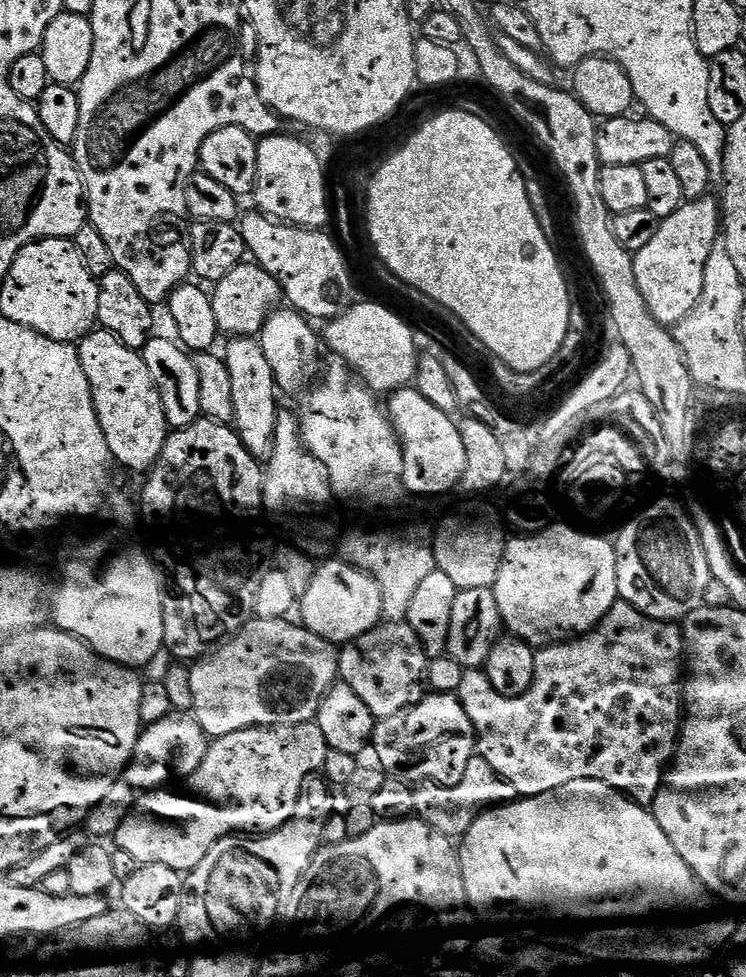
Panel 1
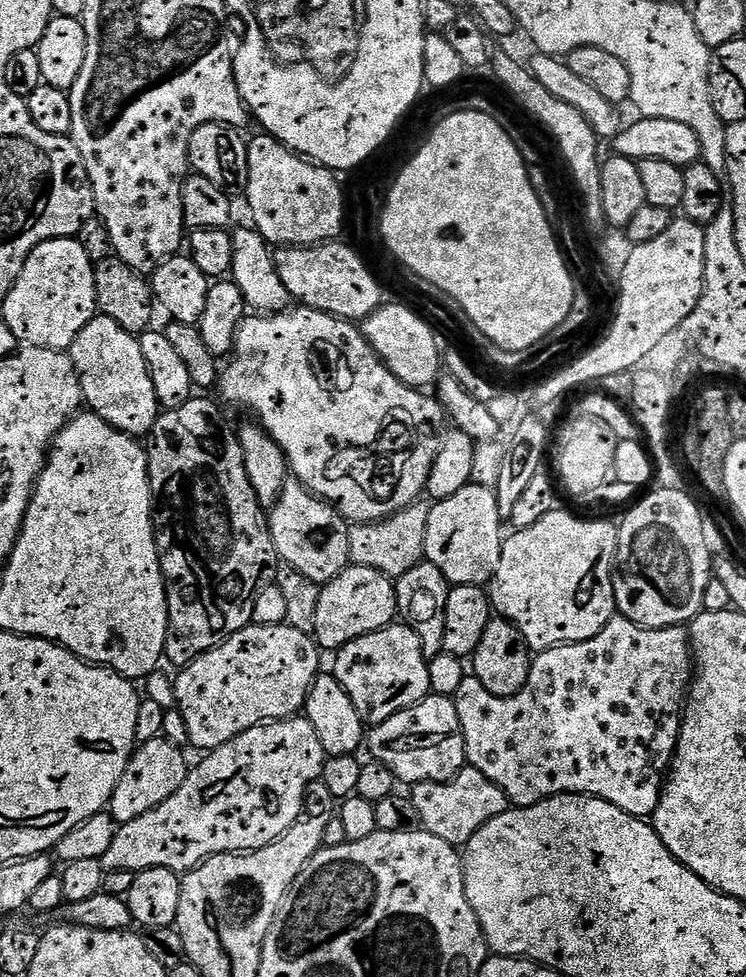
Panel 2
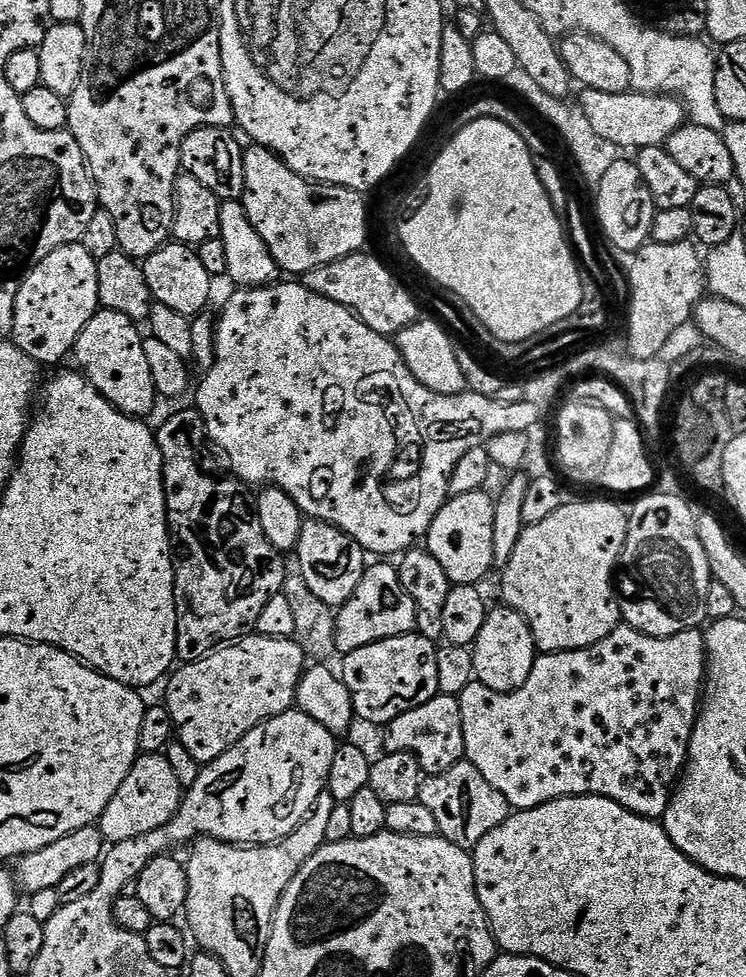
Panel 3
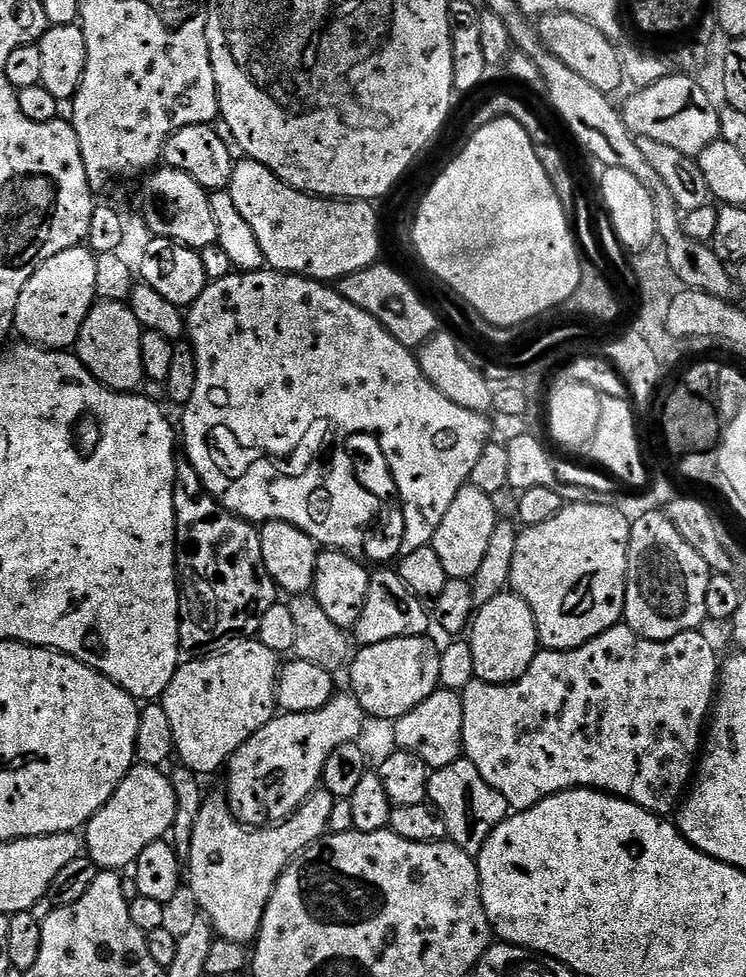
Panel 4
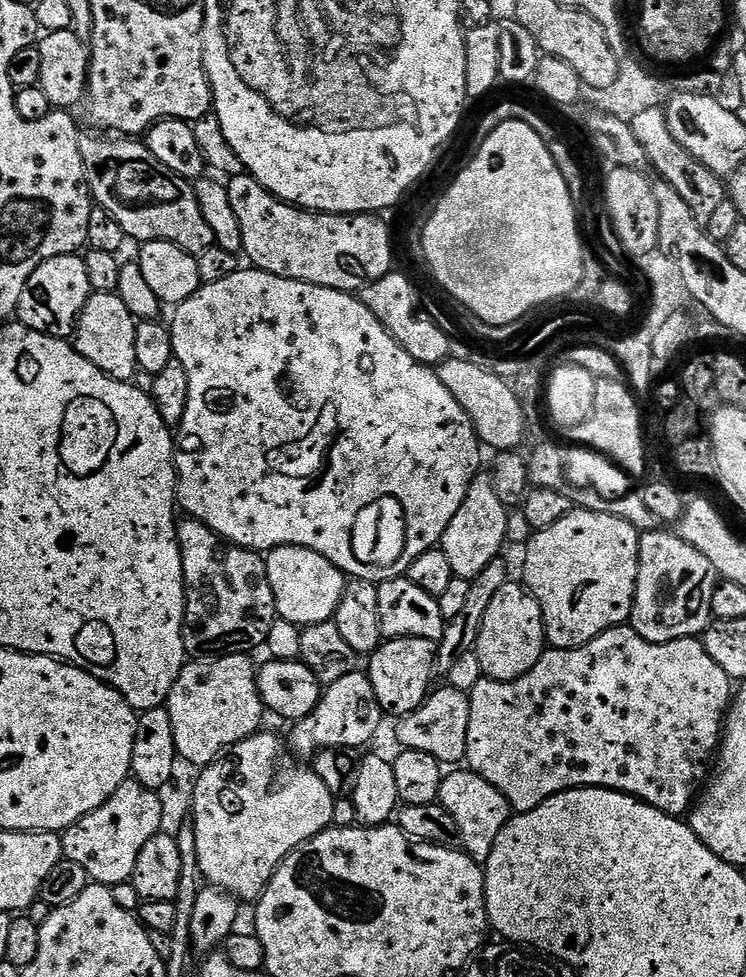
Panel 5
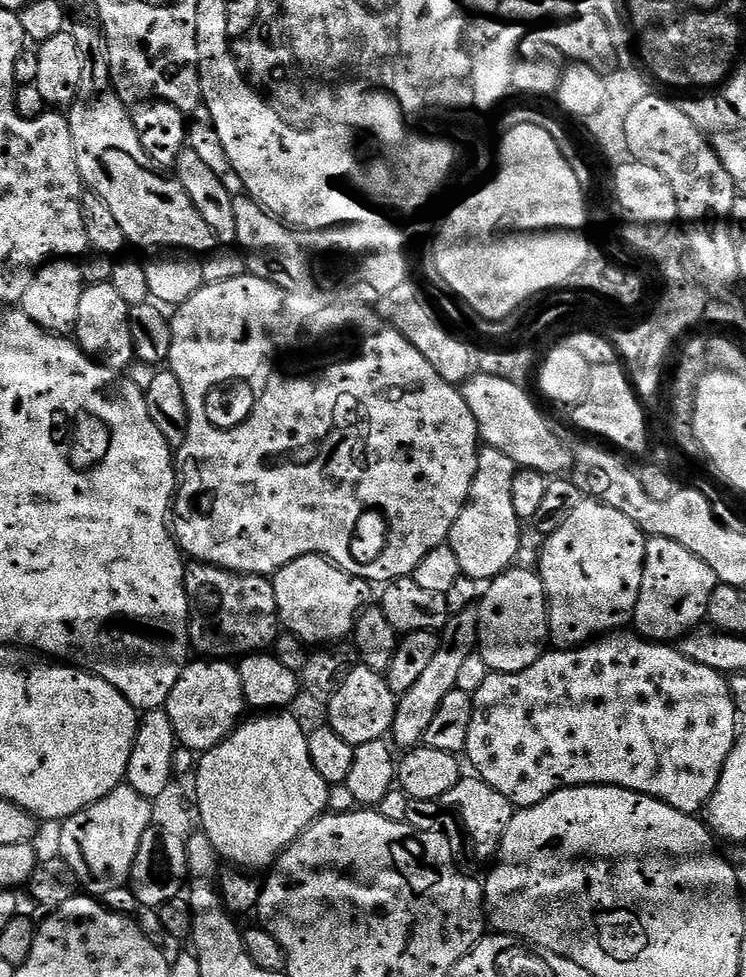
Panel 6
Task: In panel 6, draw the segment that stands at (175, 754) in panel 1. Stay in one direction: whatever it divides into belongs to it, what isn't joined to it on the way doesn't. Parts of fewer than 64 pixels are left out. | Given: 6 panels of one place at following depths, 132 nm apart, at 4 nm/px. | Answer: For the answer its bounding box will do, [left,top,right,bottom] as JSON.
[58,782,153,898]

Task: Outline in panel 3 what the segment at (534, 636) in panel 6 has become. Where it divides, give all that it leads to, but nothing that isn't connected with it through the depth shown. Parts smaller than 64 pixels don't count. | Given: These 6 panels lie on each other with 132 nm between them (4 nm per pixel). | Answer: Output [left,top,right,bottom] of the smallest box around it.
[471,607,538,692]

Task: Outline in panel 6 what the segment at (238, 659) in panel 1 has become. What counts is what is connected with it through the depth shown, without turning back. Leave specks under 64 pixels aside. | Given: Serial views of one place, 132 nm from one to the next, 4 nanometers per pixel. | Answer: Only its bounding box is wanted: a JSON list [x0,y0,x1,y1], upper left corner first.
[166,658,245,754]

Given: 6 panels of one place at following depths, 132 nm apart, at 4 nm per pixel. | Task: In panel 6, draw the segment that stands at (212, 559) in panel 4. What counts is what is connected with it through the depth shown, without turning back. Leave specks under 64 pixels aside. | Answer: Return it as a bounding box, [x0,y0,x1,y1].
[184,562,282,658]

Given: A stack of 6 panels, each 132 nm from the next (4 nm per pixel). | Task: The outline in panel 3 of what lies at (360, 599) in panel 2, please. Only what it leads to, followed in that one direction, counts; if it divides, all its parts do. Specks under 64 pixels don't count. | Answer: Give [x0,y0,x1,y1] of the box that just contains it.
[336,562,416,654]

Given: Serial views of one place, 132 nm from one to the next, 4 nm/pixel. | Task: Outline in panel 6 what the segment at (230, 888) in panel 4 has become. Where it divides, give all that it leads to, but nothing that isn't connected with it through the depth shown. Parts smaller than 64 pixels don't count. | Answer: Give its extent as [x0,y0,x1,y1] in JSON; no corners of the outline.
[194,710,330,870]

